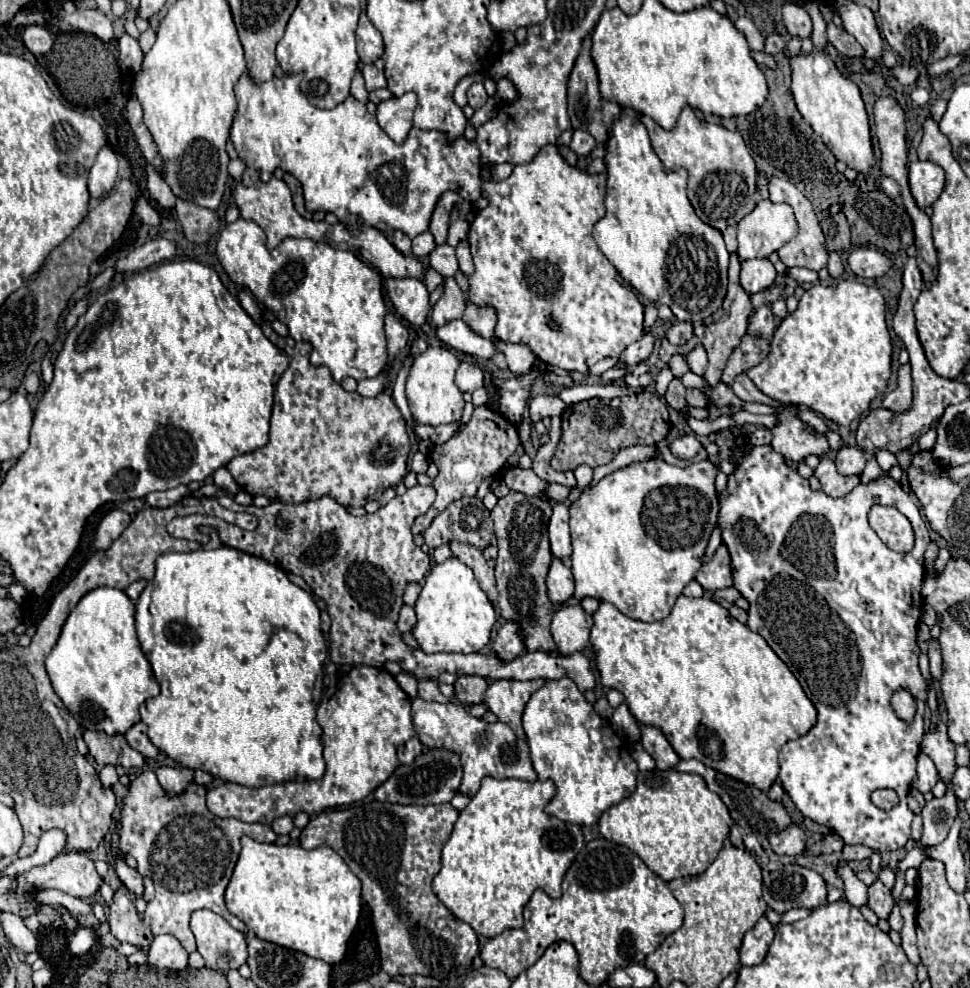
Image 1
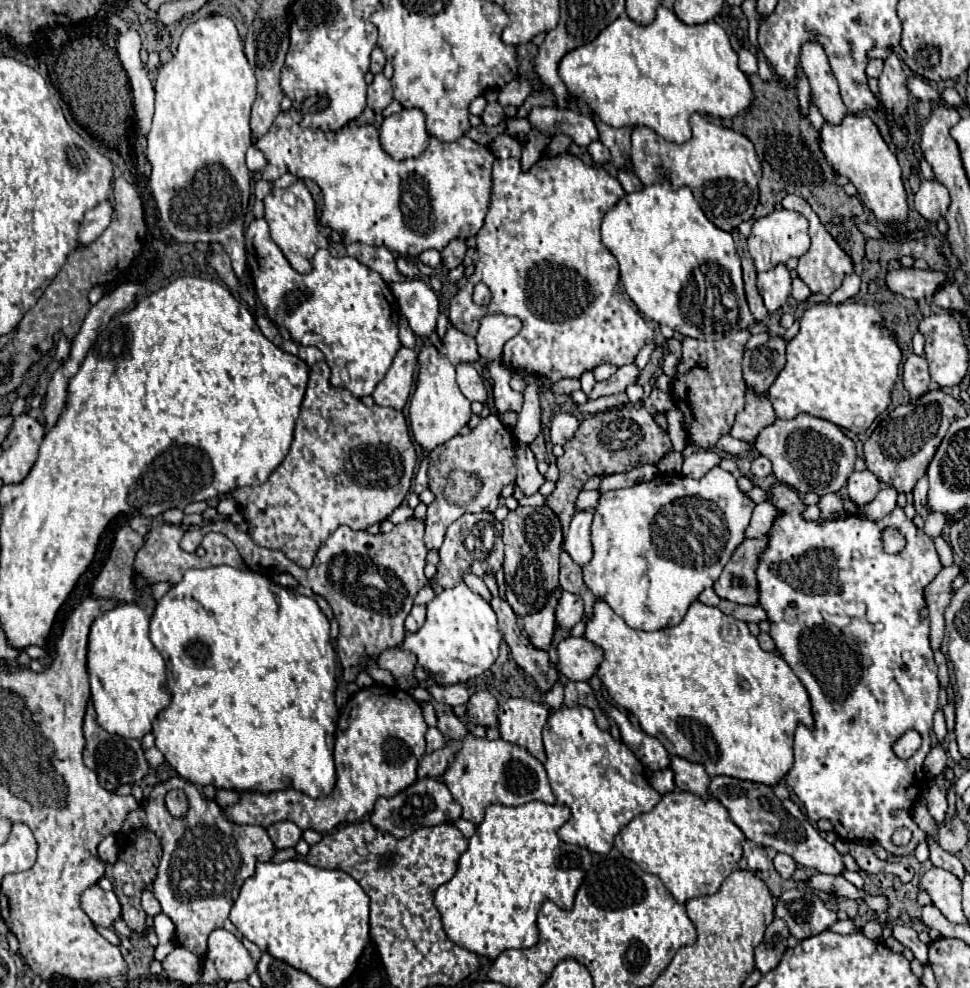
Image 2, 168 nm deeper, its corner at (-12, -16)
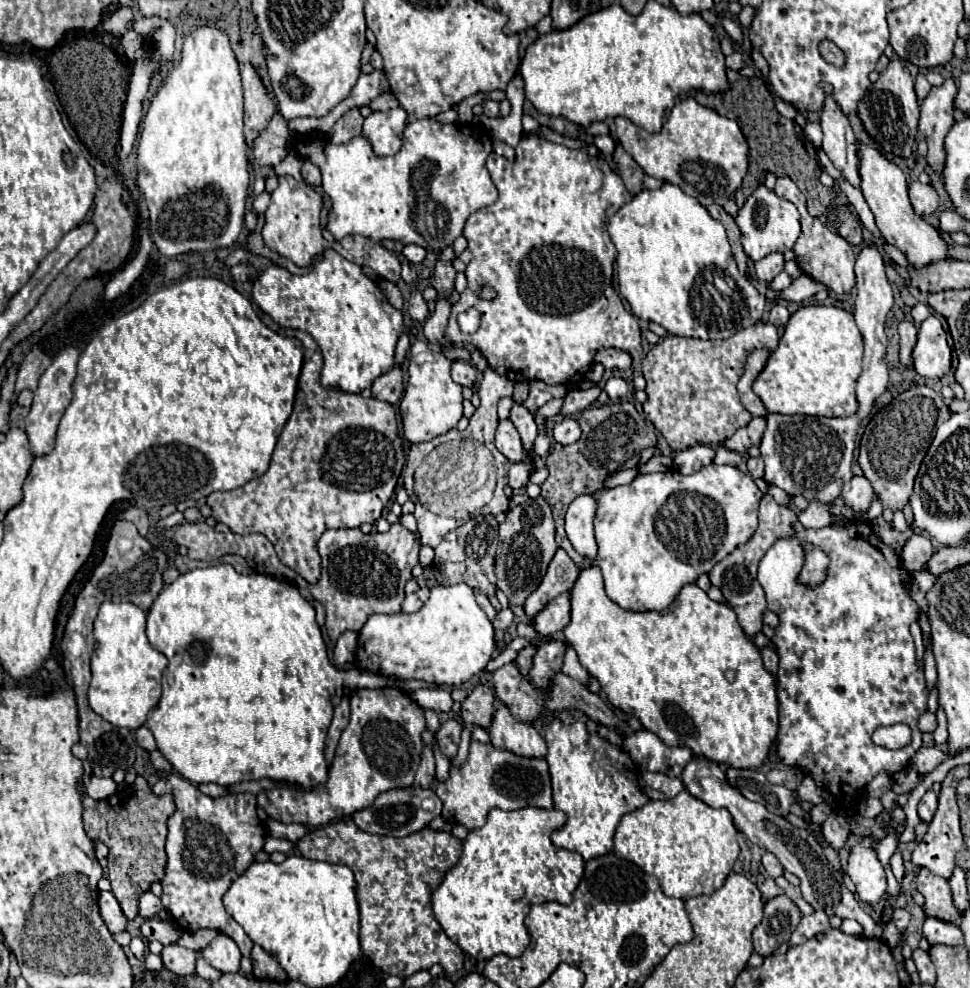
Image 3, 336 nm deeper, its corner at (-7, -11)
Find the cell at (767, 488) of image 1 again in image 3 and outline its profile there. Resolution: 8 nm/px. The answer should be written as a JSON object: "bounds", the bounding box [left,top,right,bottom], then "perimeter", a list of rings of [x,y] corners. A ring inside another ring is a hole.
{"bounds":[758,521,928,815],"perimeter":[[[796,521],[792,525],[792,535],[788,539],[778,539],[764,555],[764,559],[760,561],[758,565],[758,581],[766,593],[766,603],[768,603],[768,609],[772,613],[778,615],[780,623],[776,627],[776,635],[772,637],[772,643],[776,645],[776,651],[780,655],[780,665],[778,665],[778,701],[780,701],[780,729],[778,729],[778,743],[776,743],[776,753],[782,761],[782,765],[786,767],[796,767],[800,769],[804,775],[812,777],[816,787],[828,791],[836,805],[842,807],[848,815],[854,815],[854,803],[860,799],[862,791],[870,785],[870,781],[878,775],[878,773],[888,773],[888,775],[894,775],[902,769],[908,767],[910,759],[914,757],[914,753],[922,747],[922,731],[918,729],[918,719],[920,715],[926,711],[926,701],[928,701],[928,687],[926,687],[926,681],[924,681],[924,669],[918,665],[916,661],[916,647],[914,647],[914,639],[912,639],[912,633],[910,633],[910,625],[914,621],[918,621],[920,617],[920,607],[918,603],[908,595],[906,591],[906,583],[910,579],[910,573],[902,567],[902,559],[900,559],[900,553],[894,549],[894,547],[888,547],[874,531],[870,525],[866,523],[848,523],[848,525],[842,525],[842,527],[822,527],[822,529],[806,529],[800,521]],[[806,543],[812,543],[814,547],[822,549],[828,557],[830,557],[830,565],[828,565],[828,571],[826,571],[826,581],[824,583],[818,583],[814,587],[808,587],[804,583],[800,583],[800,571],[802,571],[802,565],[804,565],[804,559],[806,559],[806,551],[804,551],[804,545]],[[896,723],[906,723],[910,725],[912,729],[912,743],[904,749],[898,749],[898,751],[888,751],[884,747],[876,747],[872,743],[872,733],[876,727],[880,725],[896,725]]]}

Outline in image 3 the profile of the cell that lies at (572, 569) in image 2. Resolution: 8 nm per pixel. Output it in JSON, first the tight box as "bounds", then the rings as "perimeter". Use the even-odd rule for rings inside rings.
{"bounds":[540,401,656,571],"perimeter":[[[628,401],[626,403],[606,403],[600,407],[588,407],[580,413],[578,423],[582,429],[582,437],[576,443],[562,447],[562,451],[548,453],[546,467],[548,467],[550,475],[540,485],[540,489],[542,489],[540,495],[548,501],[548,505],[552,507],[552,513],[554,513],[556,545],[560,549],[564,549],[570,555],[570,559],[576,563],[576,567],[582,571],[586,567],[584,559],[580,555],[576,555],[576,551],[572,549],[572,545],[564,533],[564,515],[566,515],[568,505],[578,495],[586,495],[586,493],[592,495],[592,493],[602,491],[604,477],[610,473],[616,473],[620,463],[630,459],[634,453],[656,445],[656,435],[648,429],[646,419]]]}

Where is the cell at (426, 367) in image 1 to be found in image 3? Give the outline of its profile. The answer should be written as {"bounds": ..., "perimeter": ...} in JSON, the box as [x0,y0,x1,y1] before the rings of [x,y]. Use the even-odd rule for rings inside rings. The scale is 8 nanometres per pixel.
{"bounds":[400,339,462,443],"perimeter":[[[416,339],[412,343],[410,355],[412,355],[408,367],[410,379],[404,397],[400,401],[400,415],[402,415],[404,437],[410,443],[422,443],[422,441],[432,441],[434,437],[456,427],[456,423],[462,417],[462,387],[456,385],[450,377],[454,361],[442,355],[440,351],[432,351],[428,341]]]}

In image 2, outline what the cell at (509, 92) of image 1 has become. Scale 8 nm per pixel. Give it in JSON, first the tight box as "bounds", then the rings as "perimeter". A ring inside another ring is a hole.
{"bounds":[529,108,599,146],"perimeter":[[[533,108],[529,122],[547,136],[565,134],[579,146],[589,146],[599,138],[593,118],[589,114],[579,114],[573,108]]]}

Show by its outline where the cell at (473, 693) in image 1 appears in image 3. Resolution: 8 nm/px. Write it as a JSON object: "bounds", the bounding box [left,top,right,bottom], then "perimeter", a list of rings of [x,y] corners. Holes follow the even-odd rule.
{"bounds":[462,685,494,729],"perimeter":[[[478,685],[462,703],[462,719],[466,725],[478,725],[488,729],[494,713],[494,689]]]}

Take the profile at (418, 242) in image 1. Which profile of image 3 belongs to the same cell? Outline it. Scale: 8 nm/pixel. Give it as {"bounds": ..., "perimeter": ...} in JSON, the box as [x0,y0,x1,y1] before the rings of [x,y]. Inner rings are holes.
{"bounds":[402,245,426,265],"perimeter":[[[406,245],[406,247],[402,249],[402,255],[404,255],[410,263],[420,265],[420,263],[424,261],[424,257],[426,257],[426,249],[420,247],[420,245]]]}

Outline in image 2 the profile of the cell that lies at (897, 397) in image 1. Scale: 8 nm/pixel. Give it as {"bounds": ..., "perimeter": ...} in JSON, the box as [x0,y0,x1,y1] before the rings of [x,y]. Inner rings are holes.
{"bounds":[903,354,931,400],"perimeter":[[[909,354],[909,358],[903,364],[903,384],[909,390],[911,400],[917,400],[919,396],[923,396],[929,390],[931,378],[929,378],[929,368],[927,368],[925,356]]]}

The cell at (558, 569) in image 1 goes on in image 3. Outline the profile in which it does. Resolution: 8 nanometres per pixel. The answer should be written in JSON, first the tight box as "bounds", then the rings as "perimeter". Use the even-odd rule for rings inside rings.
{"bounds":[532,593,570,635],"perimeter":[[[562,593],[552,599],[534,619],[532,627],[542,635],[554,635],[570,623],[570,595]]]}

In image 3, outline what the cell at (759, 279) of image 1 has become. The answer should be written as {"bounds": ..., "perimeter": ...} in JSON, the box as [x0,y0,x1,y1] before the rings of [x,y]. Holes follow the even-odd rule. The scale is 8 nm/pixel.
{"bounds":[754,253,784,285],"perimeter":[[[772,253],[772,255],[764,257],[762,261],[758,261],[758,263],[754,265],[756,279],[758,279],[760,283],[766,283],[766,285],[768,285],[782,269],[784,269],[784,257],[782,257],[782,253]]]}

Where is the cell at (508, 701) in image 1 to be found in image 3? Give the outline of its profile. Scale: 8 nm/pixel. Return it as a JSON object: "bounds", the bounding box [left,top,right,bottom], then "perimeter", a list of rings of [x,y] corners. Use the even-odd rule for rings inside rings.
{"bounds":[488,705,546,757],"perimeter":[[[506,705],[498,707],[488,729],[494,747],[504,747],[522,757],[544,757],[546,743],[532,723],[518,721]]]}

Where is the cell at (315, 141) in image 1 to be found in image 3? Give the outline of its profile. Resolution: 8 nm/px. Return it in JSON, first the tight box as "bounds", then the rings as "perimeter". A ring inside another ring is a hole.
{"bounds":[292,119,498,251],"perimeter":[[[422,119],[418,121],[418,127],[408,127],[406,133],[402,151],[398,151],[394,157],[378,157],[364,135],[356,135],[342,145],[334,145],[330,139],[320,139],[316,135],[300,135],[292,139],[294,151],[302,159],[318,165],[322,173],[322,189],[332,201],[328,231],[336,241],[358,233],[374,241],[394,239],[404,245],[414,243],[428,251],[442,251],[450,247],[452,241],[462,233],[464,223],[472,213],[498,199],[498,191],[486,171],[486,157],[490,153],[490,137],[486,131],[458,123],[444,125],[434,119]]]}

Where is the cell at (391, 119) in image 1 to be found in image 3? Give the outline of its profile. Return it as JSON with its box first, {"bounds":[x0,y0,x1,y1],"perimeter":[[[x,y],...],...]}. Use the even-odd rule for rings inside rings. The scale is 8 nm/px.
{"bounds":[362,107,408,157],"perimeter":[[[402,107],[382,113],[372,113],[364,121],[362,135],[368,137],[376,155],[390,157],[396,155],[396,151],[400,151],[402,147],[406,123],[408,123],[408,113]]]}

